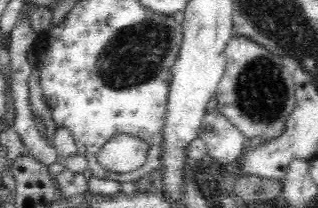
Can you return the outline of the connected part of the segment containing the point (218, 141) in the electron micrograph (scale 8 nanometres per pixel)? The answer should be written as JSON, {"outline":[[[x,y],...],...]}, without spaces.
{"outline":[[[219,110],[206,112],[202,119],[202,129],[199,137],[206,143],[206,150],[209,156],[218,161],[223,168],[234,165],[237,159],[247,147],[247,139]]]}

